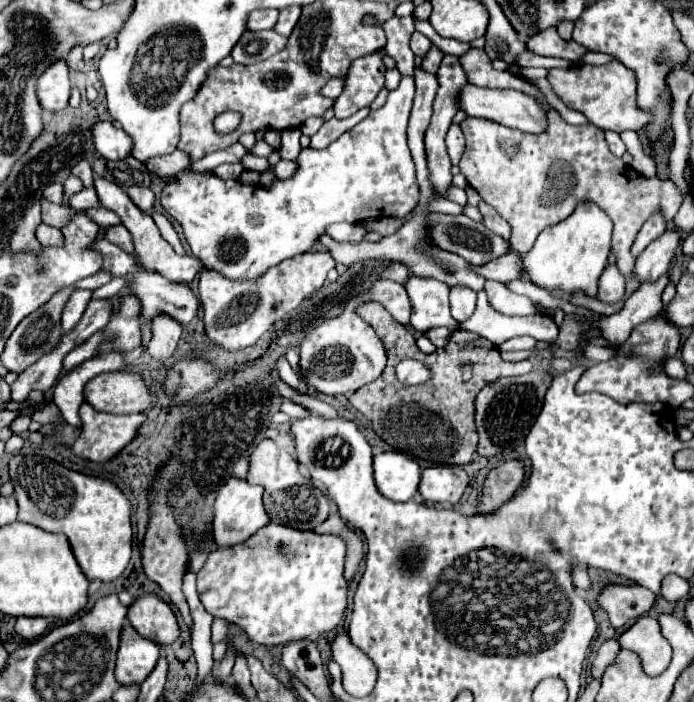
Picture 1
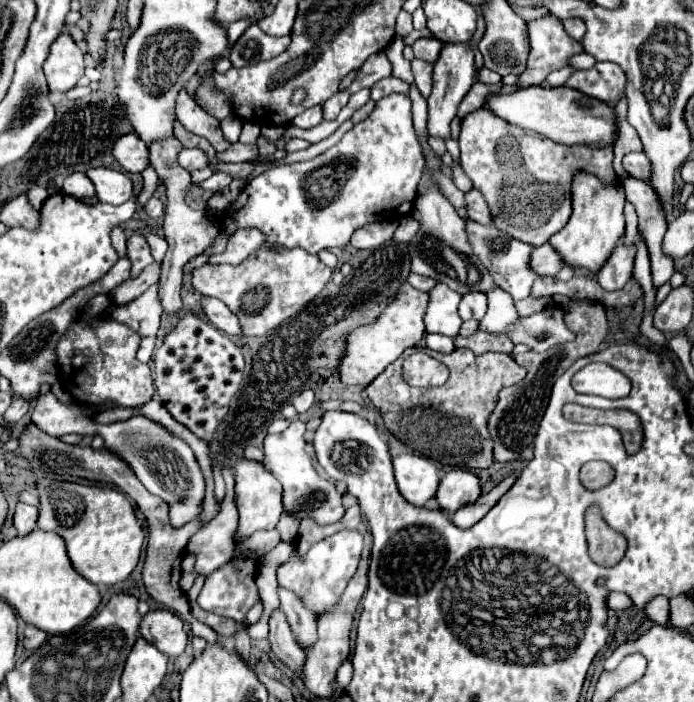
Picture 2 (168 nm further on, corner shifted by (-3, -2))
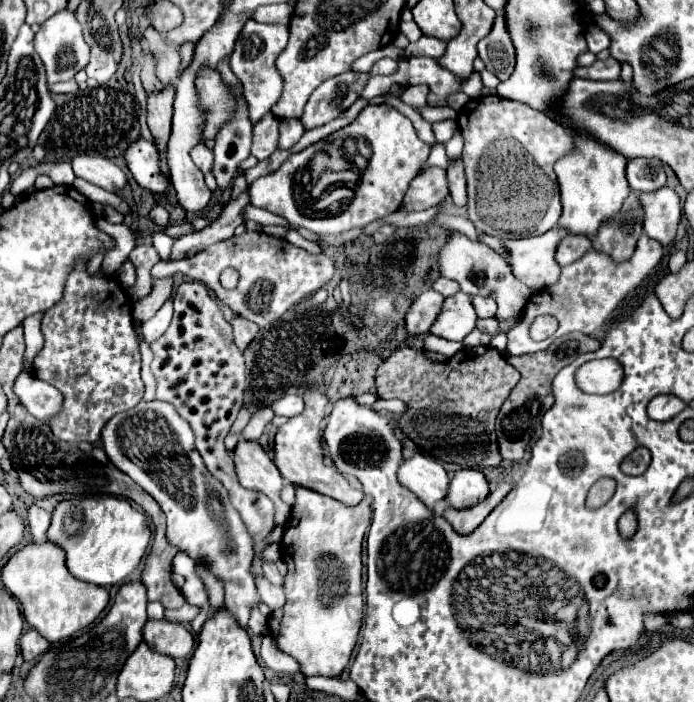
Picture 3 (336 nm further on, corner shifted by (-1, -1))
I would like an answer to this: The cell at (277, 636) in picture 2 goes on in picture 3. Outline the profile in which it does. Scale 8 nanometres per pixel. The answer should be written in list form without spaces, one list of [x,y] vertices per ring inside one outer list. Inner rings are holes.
[[[263,576],[255,578],[255,584],[257,584],[257,590],[261,594],[261,600],[271,608],[271,610],[277,610],[285,604],[285,592],[283,592],[283,586],[275,586],[271,584],[269,580],[265,580]]]

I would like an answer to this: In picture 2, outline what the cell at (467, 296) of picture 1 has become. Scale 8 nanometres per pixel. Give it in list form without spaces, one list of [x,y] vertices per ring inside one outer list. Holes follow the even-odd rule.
[[[469,291],[463,295],[461,303],[459,303],[459,315],[463,321],[469,321],[469,319],[483,319],[487,311],[487,297],[485,293],[479,293],[479,291]]]

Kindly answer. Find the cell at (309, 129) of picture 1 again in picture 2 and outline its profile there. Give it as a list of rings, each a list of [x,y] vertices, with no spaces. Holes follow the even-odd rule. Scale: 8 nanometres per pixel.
[[[315,105],[315,107],[303,111],[301,115],[297,115],[291,123],[301,129],[311,129],[311,127],[319,125],[321,121],[323,121],[323,105]]]

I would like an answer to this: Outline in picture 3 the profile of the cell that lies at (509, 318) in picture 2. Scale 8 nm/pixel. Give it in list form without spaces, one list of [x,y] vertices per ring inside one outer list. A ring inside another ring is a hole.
[[[641,234],[641,238],[637,240],[633,256],[625,262],[613,262],[613,258],[609,258],[609,254],[589,250],[577,262],[563,266],[559,282],[555,282],[553,286],[549,286],[549,288],[545,288],[545,290],[541,290],[529,298],[525,312],[523,312],[523,318],[507,334],[509,342],[507,342],[505,354],[507,356],[519,356],[519,354],[529,354],[529,352],[539,352],[539,350],[545,350],[549,346],[549,340],[535,342],[529,336],[531,322],[541,314],[551,314],[559,320],[559,328],[557,328],[555,336],[563,336],[569,332],[593,334],[597,328],[603,326],[605,320],[611,318],[613,310],[617,306],[621,306],[623,298],[627,294],[631,294],[651,274],[651,270],[663,258],[663,252],[665,250],[659,242],[653,242],[653,238],[649,238],[647,234]]]

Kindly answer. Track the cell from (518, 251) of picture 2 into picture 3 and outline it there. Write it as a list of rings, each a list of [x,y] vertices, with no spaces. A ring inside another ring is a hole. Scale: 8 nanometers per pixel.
[[[553,228],[541,236],[505,242],[511,252],[509,264],[513,274],[529,288],[545,288],[555,284],[561,270],[555,260],[555,250],[563,236],[567,234],[561,234],[561,228]]]

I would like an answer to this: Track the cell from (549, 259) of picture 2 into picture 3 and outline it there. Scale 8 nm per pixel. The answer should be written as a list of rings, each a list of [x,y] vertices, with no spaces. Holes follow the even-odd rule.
[[[569,234],[567,238],[561,240],[555,256],[557,256],[559,266],[567,266],[567,264],[579,260],[587,250],[591,250],[589,238],[575,238],[573,234]]]

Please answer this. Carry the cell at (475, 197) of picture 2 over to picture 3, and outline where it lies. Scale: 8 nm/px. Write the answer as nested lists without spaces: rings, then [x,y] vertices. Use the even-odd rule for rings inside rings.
[[[461,160],[449,162],[447,180],[449,180],[449,190],[451,190],[453,202],[457,206],[467,206],[467,182],[465,182],[465,172],[463,172]]]

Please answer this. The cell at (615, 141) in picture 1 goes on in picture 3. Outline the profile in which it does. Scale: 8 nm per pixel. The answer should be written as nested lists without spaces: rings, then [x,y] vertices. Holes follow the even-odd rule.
[[[635,158],[627,164],[627,180],[631,188],[635,190],[641,188],[639,192],[647,192],[647,190],[659,190],[665,186],[667,176],[659,160]]]

